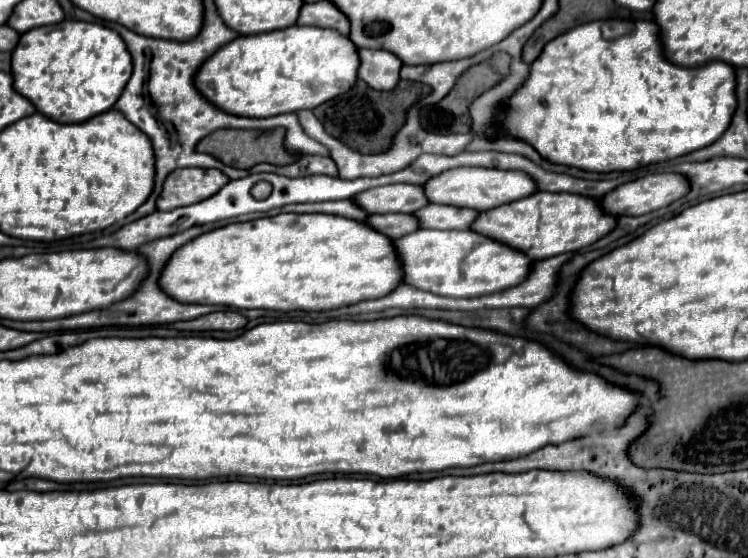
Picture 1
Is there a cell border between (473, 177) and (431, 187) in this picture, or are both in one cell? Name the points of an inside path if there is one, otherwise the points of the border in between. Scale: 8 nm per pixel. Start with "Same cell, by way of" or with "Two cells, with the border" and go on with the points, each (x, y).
Same cell, by way of (452, 182)

